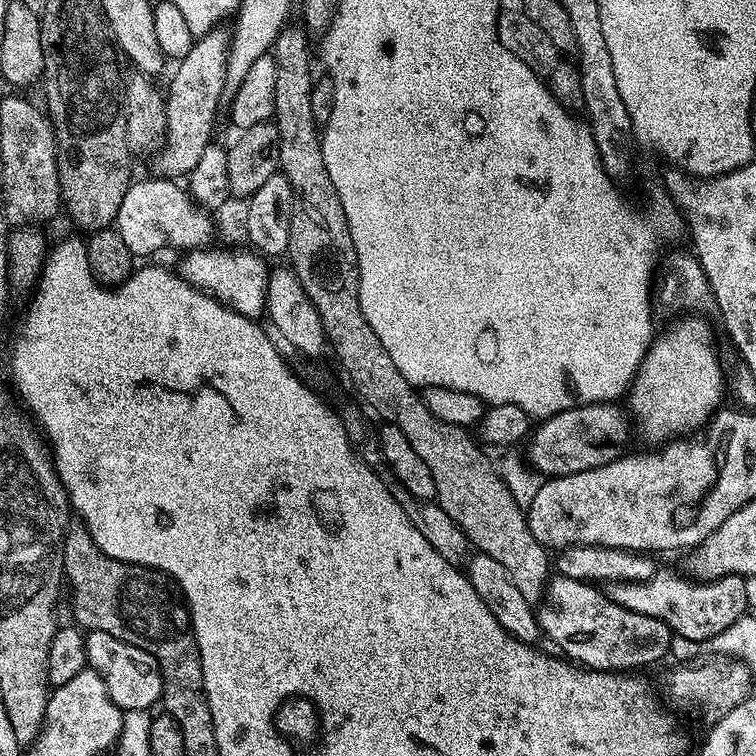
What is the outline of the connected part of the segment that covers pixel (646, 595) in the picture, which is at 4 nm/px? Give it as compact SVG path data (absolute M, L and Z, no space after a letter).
M664 568L653 571L648 580L635 582L621 582L611 585L606 594L615 604L626 610L634 610L638 614L646 614L666 622L675 635L694 641L710 640L728 626L732 626L736 619L749 611L746 602L745 577L723 576L717 580L697 582L695 579L683 580L676 572Z

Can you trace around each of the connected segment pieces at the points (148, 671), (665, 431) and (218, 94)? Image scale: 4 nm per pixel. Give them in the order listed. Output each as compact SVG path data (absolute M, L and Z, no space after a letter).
M88 632L84 638L87 667L93 668L106 682L106 690L120 711L149 711L151 704L159 705L164 694L164 679L158 662L146 650L131 648L105 632Z
M700 318L677 319L680 321L669 332L653 339L627 393L631 419L640 423L641 434L652 443L649 445L660 446L687 437L703 429L721 411L724 392L726 396L724 368L716 353L711 326L696 319Z
M227 27L211 28L206 35L193 43L190 54L176 65L169 88L166 88L166 134L162 147L155 153L155 170L164 178L187 177L198 166L202 150L213 143L212 127L216 124L216 111L220 99L226 96L226 66L228 51L232 45L232 33Z

